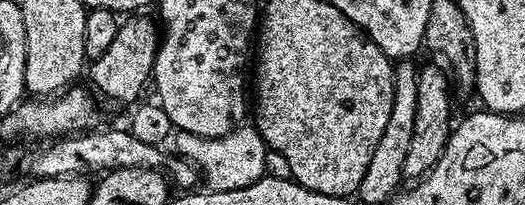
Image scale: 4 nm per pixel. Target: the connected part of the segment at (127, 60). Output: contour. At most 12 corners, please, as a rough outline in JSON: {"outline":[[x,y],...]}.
{"outline":[[124,18],[90,86],[132,102],[153,79],[161,27]]}

